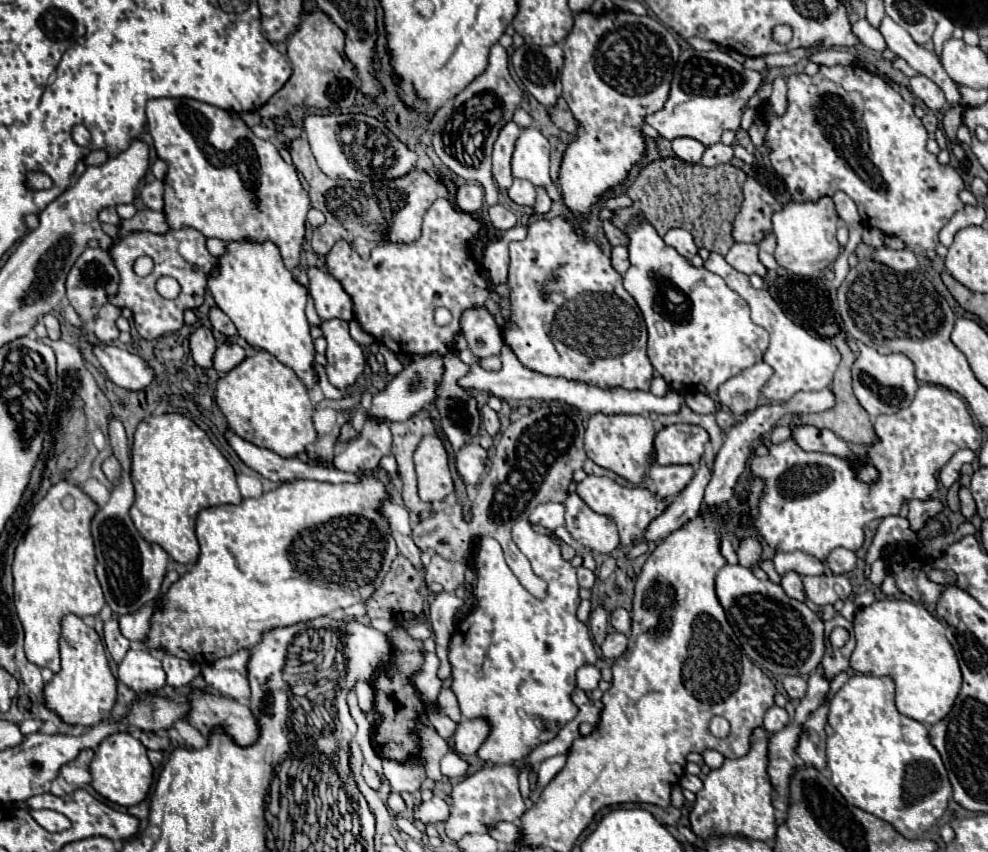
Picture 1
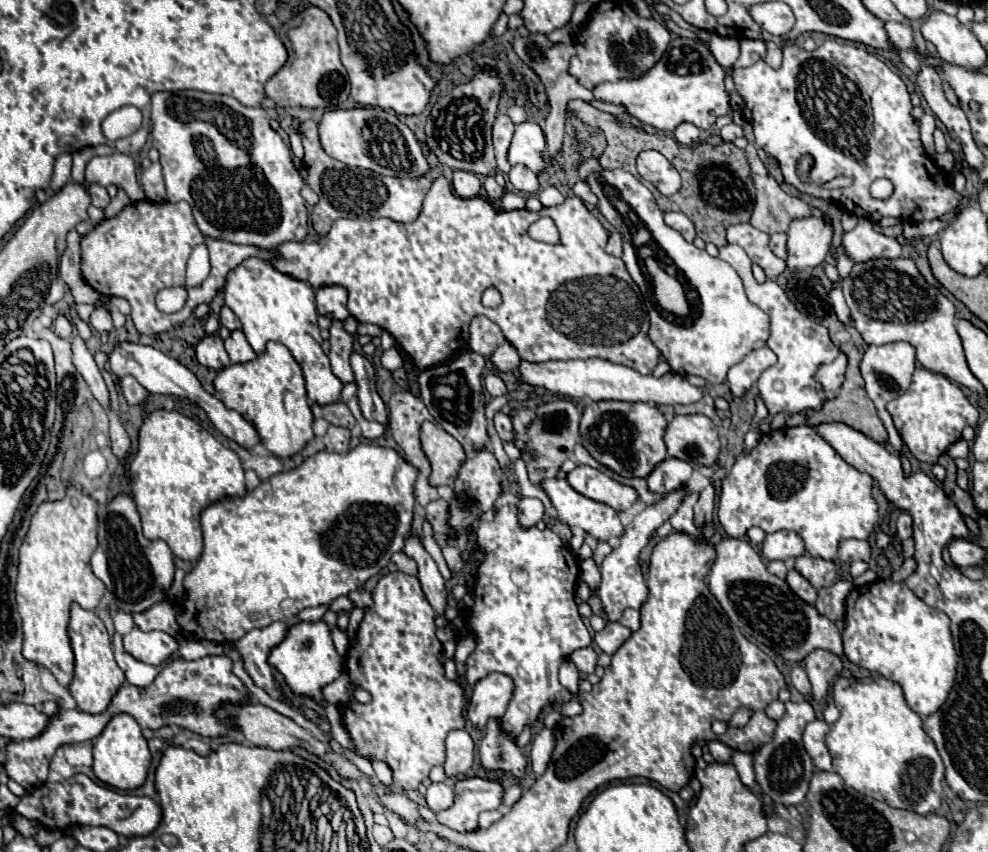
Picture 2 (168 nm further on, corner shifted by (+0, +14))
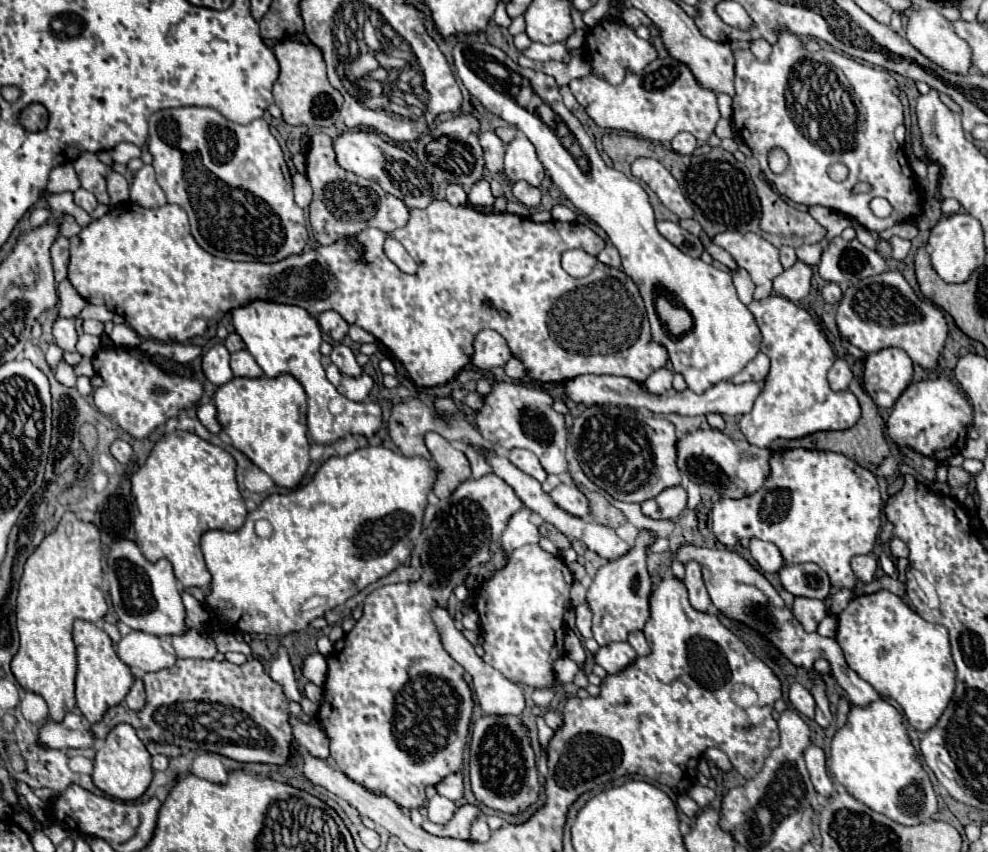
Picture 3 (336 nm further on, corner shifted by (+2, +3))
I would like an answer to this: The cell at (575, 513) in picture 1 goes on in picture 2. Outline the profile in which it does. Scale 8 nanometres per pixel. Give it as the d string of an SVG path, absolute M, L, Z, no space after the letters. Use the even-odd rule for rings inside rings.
M566 478L544 480L542 486L550 496L562 522L566 522L570 528L580 526L596 540L622 536L624 528L620 524L618 514L610 506L590 500L580 492L576 492L574 488L570 488Z

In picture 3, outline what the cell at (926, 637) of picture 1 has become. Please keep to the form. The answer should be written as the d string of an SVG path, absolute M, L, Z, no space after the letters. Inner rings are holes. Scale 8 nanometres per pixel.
M882 589L872 595L858 595L848 603L848 607L838 615L836 641L844 651L848 667L856 671L860 679L868 681L880 695L896 701L914 729L928 731L936 725L952 699L956 679L956 665L950 655L948 631L942 625L924 621L898 595Z

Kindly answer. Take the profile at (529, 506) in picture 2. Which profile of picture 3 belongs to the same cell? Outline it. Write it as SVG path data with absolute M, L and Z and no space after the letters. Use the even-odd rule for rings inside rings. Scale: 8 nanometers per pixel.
M520 509L518 513L514 513L510 517L508 527L506 527L506 531L502 533L502 539L500 539L504 553L510 553L510 551L514 551L522 545L528 545L528 543L538 543L538 539L540 539L538 527L532 525L528 517L530 517L528 509Z

